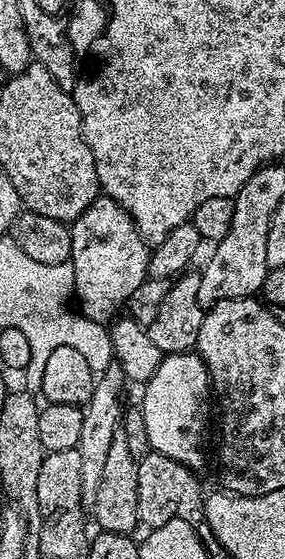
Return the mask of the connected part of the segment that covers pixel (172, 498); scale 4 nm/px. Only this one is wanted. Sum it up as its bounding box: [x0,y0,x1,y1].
[137,452,205,528]

